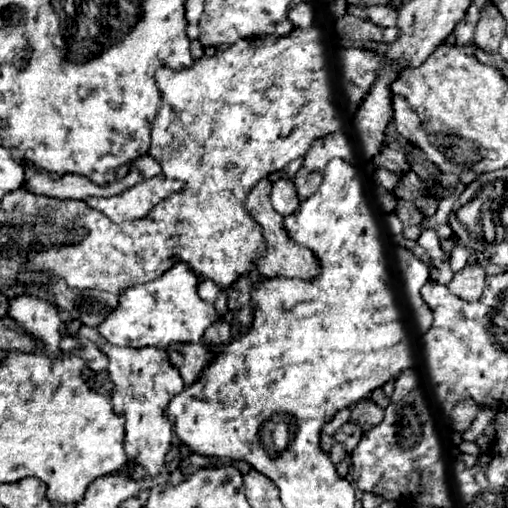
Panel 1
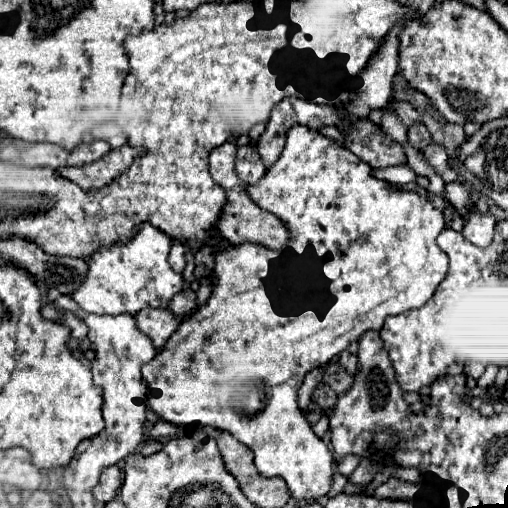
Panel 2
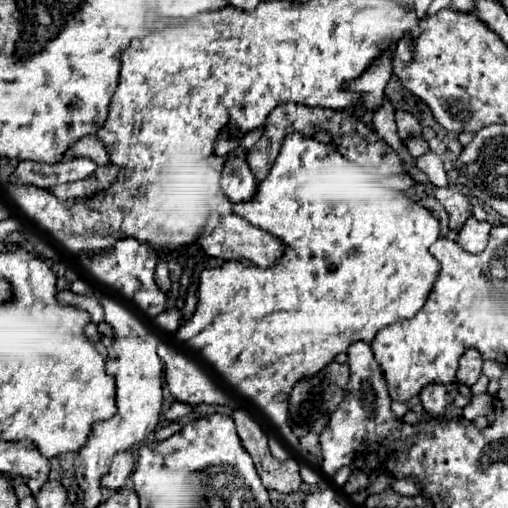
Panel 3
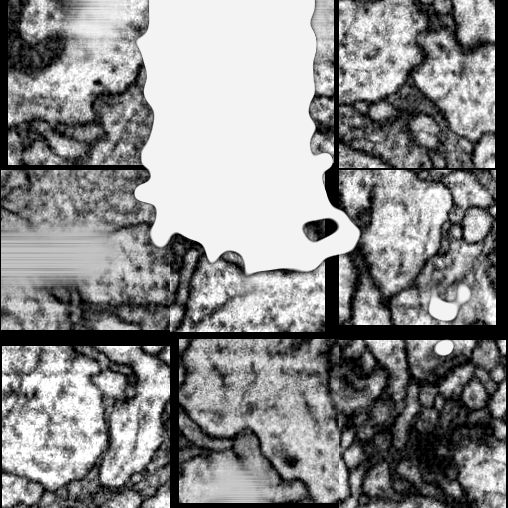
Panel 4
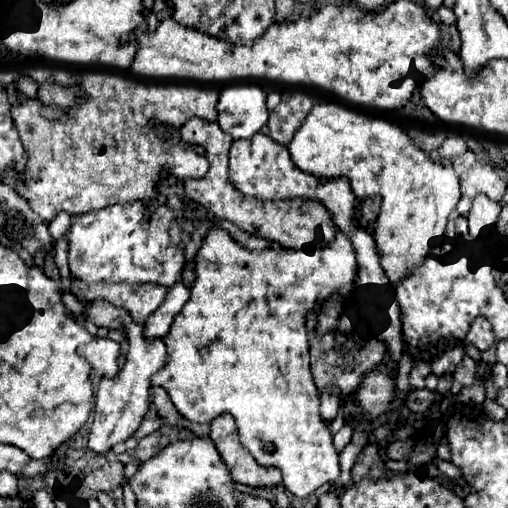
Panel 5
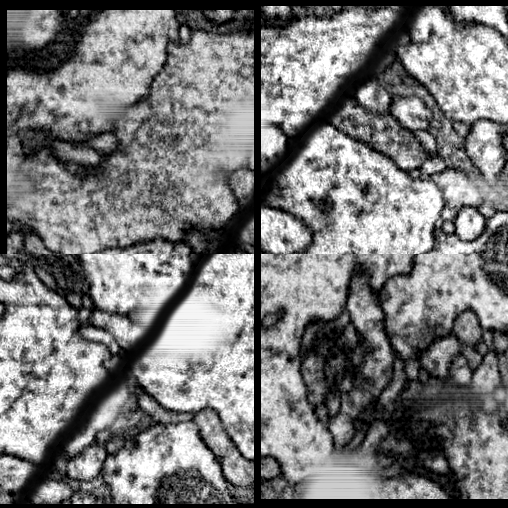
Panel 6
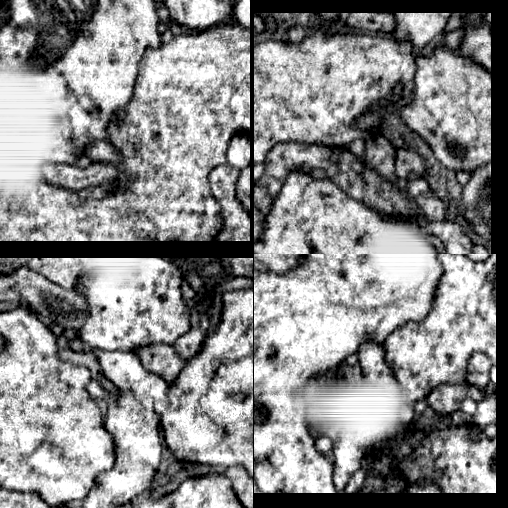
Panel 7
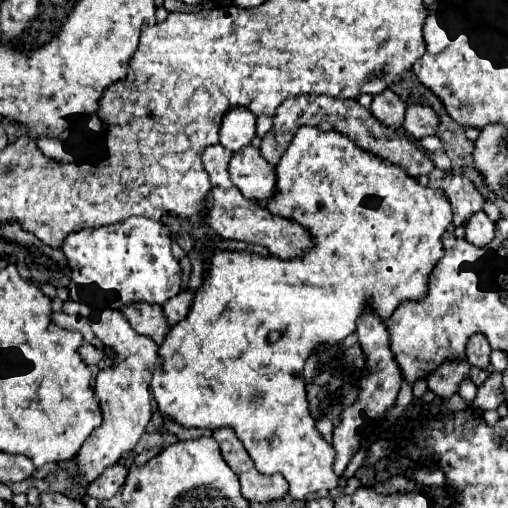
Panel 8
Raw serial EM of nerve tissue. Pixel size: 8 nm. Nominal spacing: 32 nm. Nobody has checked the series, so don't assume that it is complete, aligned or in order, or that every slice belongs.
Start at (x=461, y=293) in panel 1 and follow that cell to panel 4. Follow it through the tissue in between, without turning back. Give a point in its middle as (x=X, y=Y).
(x=476, y=224)

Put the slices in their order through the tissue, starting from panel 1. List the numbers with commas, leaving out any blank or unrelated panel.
1, 2, 3, 7, 8, 6, 4, 5

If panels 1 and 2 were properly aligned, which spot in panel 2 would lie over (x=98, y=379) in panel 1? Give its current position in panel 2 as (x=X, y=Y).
(x=77, y=347)

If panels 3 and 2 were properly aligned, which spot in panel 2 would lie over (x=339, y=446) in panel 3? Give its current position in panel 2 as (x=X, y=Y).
(x=349, y=434)

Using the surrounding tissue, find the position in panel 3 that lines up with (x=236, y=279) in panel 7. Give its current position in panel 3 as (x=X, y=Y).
(x=212, y=259)

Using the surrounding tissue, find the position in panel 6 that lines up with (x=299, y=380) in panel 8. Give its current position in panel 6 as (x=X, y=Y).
(x=293, y=363)

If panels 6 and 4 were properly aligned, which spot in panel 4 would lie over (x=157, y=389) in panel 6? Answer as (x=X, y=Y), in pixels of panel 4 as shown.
(x=199, y=416)

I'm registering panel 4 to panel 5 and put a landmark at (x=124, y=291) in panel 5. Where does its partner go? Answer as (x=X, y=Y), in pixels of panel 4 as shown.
(x=133, y=309)

